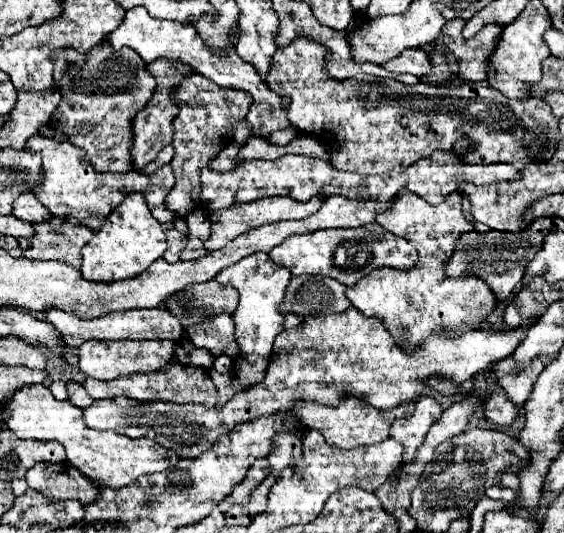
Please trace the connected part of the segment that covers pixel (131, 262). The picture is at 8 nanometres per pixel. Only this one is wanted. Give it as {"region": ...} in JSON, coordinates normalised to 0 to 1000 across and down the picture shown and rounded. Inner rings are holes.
{"region":[[[230,362],[209,392],[202,392],[188,418],[167,437],[156,460],[145,467],[145,520],[156,527],[213,527],[255,512],[266,493],[284,486],[294,471],[294,441],[284,415],[277,415],[262,392],[252,362]]]}

